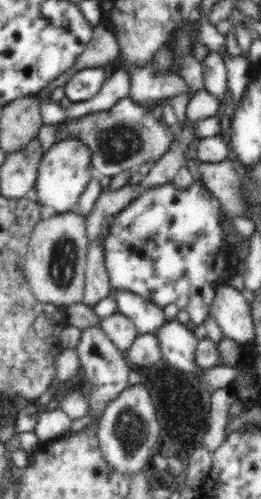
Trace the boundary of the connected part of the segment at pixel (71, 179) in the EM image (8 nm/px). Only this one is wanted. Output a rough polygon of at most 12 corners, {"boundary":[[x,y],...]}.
{"boundary":[[82,139],[55,142],[32,198],[48,216],[70,212],[95,175]]}

